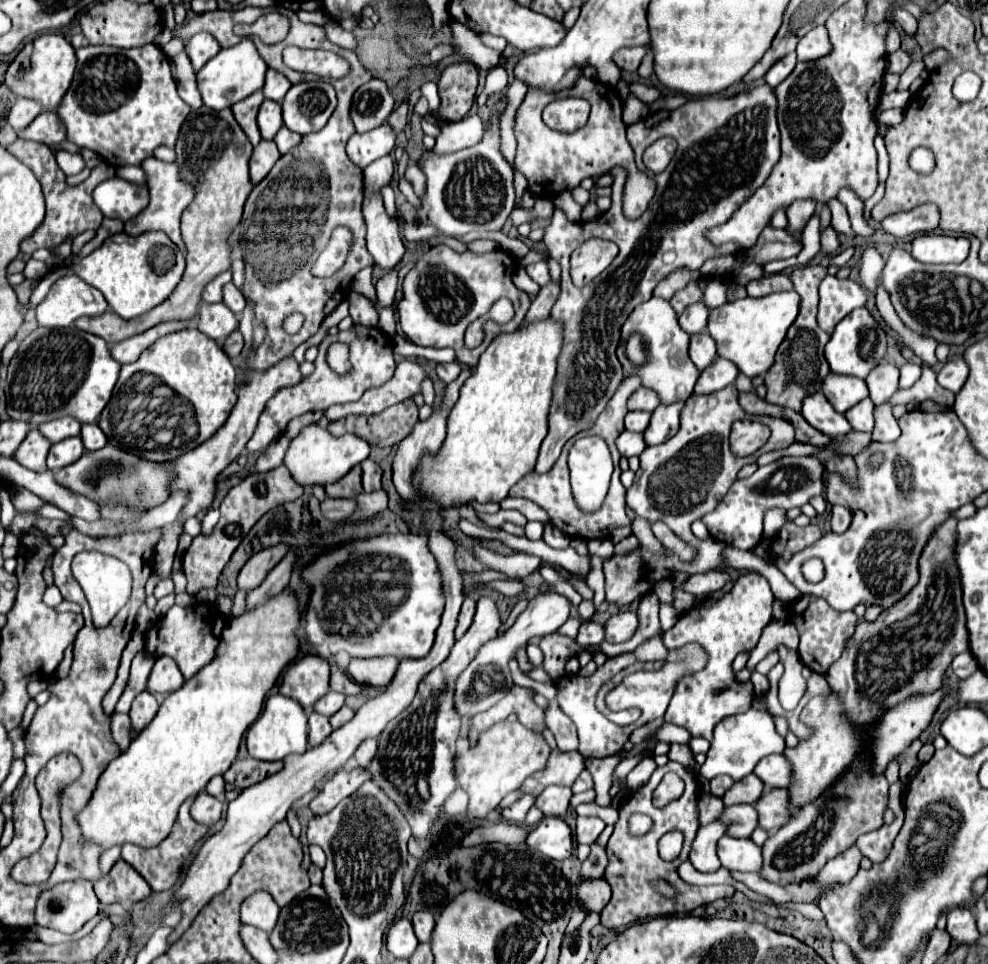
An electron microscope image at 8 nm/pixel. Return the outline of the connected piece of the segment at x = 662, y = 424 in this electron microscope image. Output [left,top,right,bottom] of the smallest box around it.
[643,403,685,445]

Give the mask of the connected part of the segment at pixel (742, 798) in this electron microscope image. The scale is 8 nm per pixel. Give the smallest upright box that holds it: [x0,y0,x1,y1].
[723,775,765,807]

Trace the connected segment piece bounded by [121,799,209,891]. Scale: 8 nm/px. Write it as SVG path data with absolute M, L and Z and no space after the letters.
M187 799L181 809L179 809L179 819L171 831L171 835L167 839L163 839L157 847L153 849L141 849L141 847L131 847L131 845L123 845L123 851L121 851L121 859L127 861L147 883L153 891L165 891L165 889L171 889L177 879L179 879L179 873L181 873L181 867L185 863L185 859L191 855L193 847L197 845L197 841L201 841L207 833L209 833L209 827L207 825L201 825L197 823L191 815L189 815L189 807L191 807L191 799Z

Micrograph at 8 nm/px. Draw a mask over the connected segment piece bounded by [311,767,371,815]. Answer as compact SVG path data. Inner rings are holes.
M361 767L351 769L351 771L339 771L333 779L329 779L323 785L323 791L311 801L311 811L315 815L329 813L341 799L355 793L369 779L371 779L371 773Z

